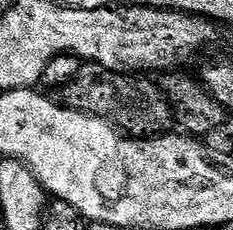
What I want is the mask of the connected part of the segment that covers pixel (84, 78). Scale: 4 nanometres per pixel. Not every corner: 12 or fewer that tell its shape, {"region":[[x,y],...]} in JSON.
{"region":[[80,63],[61,103],[132,138],[172,127],[158,83]]}

